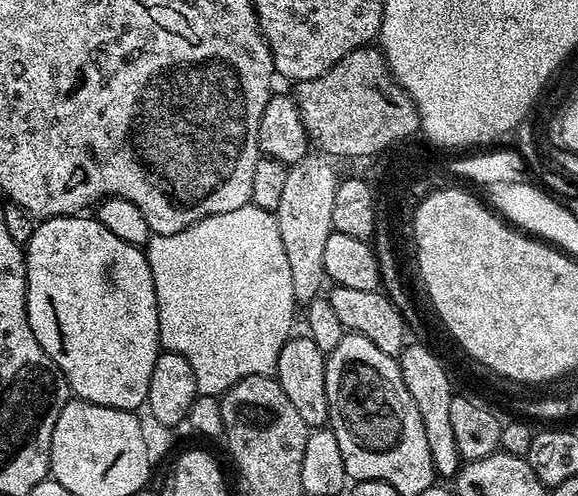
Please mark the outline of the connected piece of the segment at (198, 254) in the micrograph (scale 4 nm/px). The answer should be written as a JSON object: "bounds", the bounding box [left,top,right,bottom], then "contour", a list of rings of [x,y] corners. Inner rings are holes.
{"bounds":[145,204,297,398],"contour":[[[252,204],[237,207],[237,211],[201,219],[185,231],[152,236],[145,252],[157,291],[160,346],[183,356],[193,367],[198,396],[220,398],[241,379],[274,374],[277,355],[292,336],[297,305],[275,213]]]}

